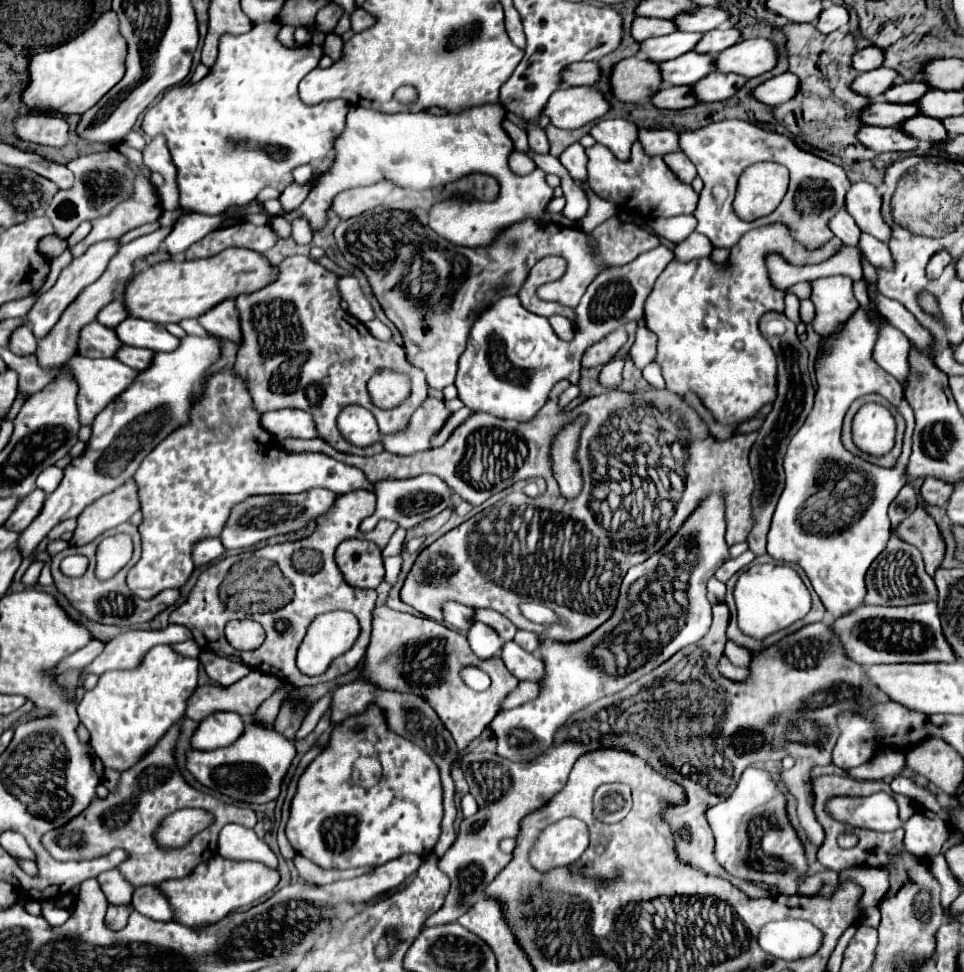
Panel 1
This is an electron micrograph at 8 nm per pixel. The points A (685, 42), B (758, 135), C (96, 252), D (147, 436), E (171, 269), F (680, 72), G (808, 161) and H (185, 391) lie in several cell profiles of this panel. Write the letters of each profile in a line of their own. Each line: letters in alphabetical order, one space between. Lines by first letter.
A
B G
C
D H
E
F

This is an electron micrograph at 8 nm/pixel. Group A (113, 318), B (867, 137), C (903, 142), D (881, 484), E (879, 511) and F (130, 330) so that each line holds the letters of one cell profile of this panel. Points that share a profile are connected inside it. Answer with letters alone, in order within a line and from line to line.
A
B C
D E
F

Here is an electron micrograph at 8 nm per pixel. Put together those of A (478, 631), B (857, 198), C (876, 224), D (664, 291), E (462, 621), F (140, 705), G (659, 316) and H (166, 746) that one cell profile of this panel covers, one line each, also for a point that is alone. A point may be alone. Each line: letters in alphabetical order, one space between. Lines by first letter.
A
B C
D G
E
F
H

